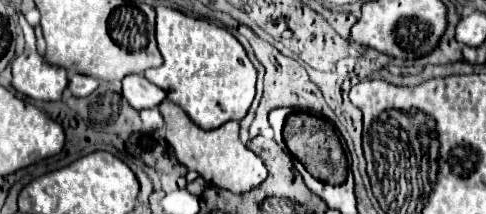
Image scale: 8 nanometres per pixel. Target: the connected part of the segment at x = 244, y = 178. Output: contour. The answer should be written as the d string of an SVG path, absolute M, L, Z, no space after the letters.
M164 100L160 104L160 114L164 116L166 122L166 140L174 148L178 162L184 164L188 170L196 170L208 184L230 190L234 194L244 194L266 180L266 166L238 138L238 130L240 130L238 122L232 120L216 130L204 130L196 126L188 118L188 114L180 106L172 104L170 100Z

